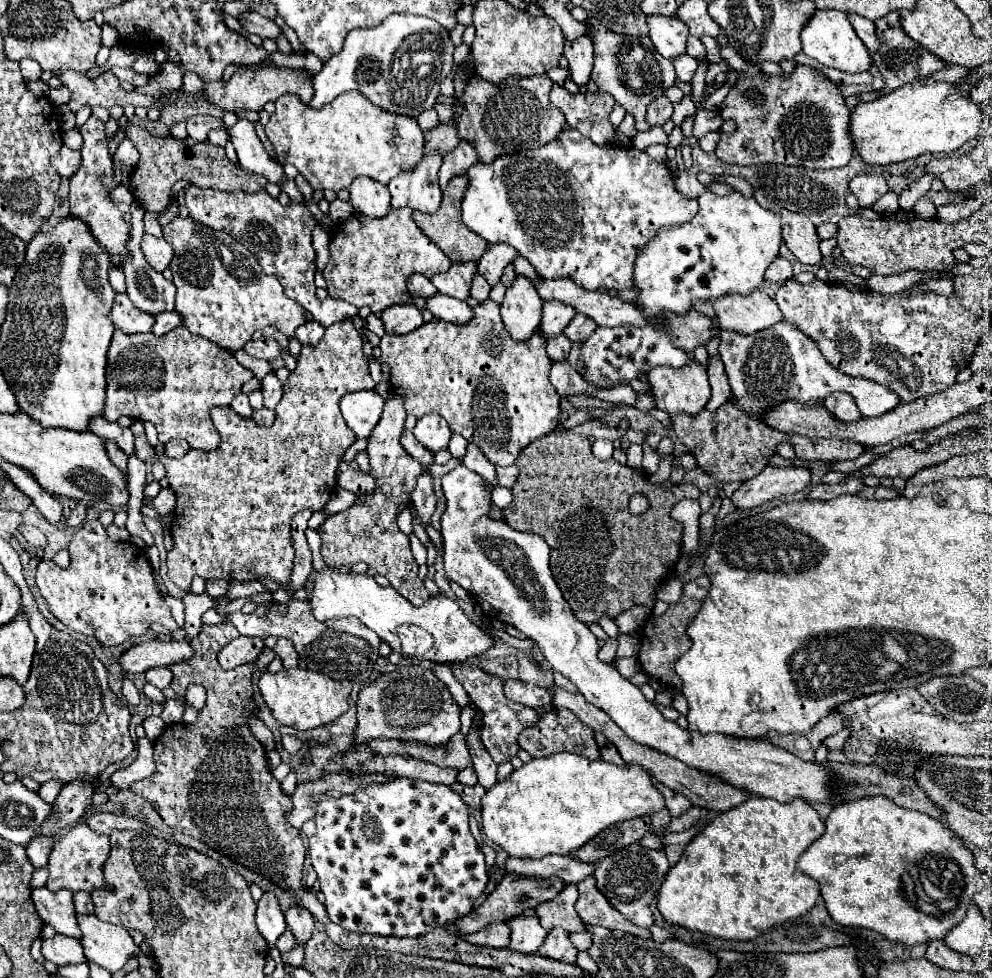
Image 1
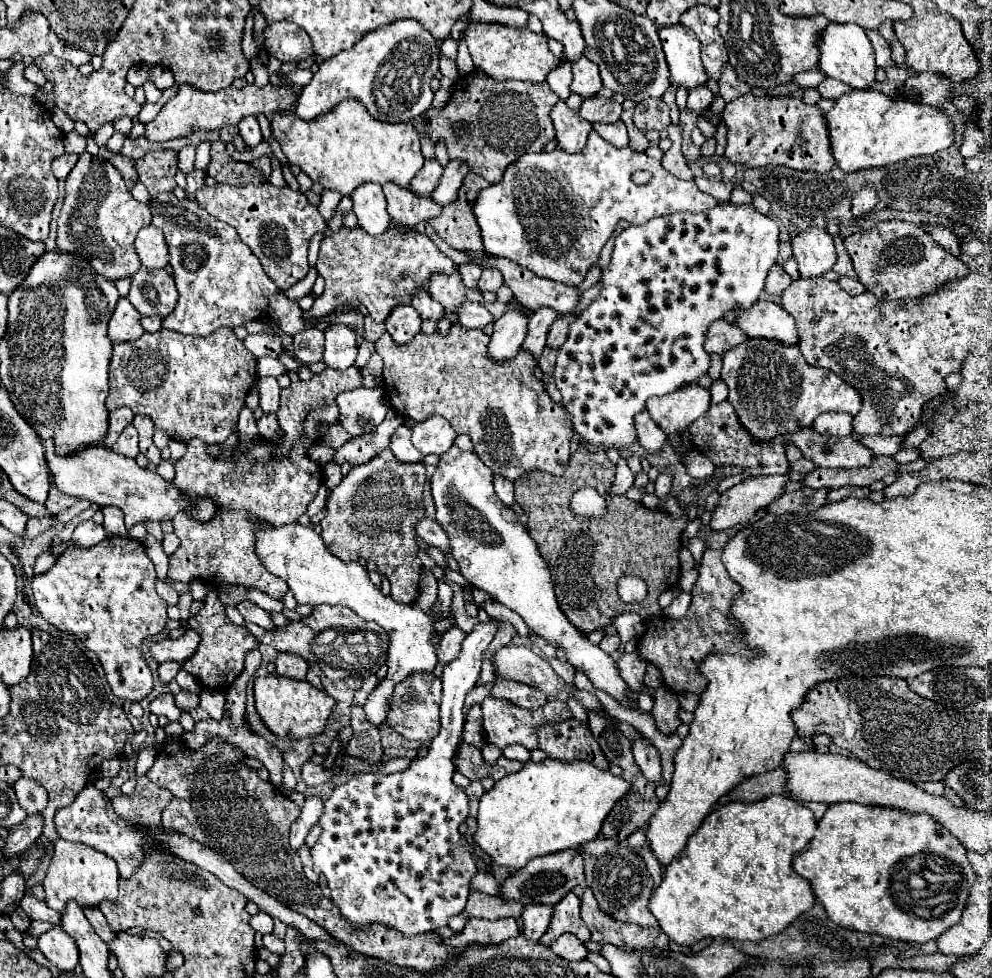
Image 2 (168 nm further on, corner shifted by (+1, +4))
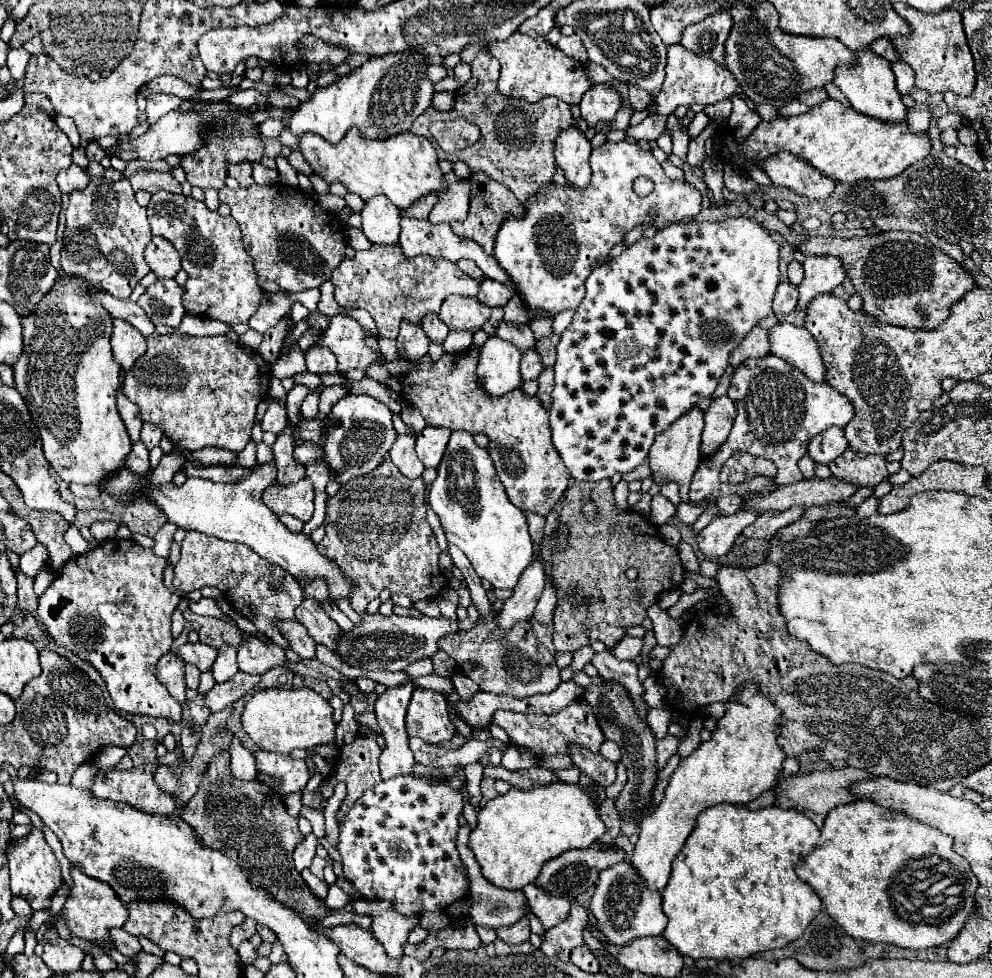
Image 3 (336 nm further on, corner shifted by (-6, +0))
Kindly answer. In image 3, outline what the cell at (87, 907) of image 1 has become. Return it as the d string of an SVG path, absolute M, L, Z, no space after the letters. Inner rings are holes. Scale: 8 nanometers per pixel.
M119 928L111 930L111 938L113 938L113 946L115 946L121 954L125 954L125 956L129 956L129 958L135 958L135 956L141 952L139 940L137 940L135 936L127 934L125 930L119 930Z

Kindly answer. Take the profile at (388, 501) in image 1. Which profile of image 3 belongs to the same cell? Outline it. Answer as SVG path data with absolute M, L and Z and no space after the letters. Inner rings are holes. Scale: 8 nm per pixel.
M385 460L367 476L349 480L327 500L325 538L319 542L319 550L345 572L347 580L353 580L349 604L357 614L363 614L365 606L379 598L385 588L417 602L435 598L447 586L447 578L439 570L441 550L425 512L425 484L421 478L405 478L391 460Z

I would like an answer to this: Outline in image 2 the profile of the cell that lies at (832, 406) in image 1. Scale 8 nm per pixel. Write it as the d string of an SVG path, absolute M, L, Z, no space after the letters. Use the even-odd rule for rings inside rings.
M824 412L814 420L814 430L826 436L850 436L852 434L852 420L848 412Z

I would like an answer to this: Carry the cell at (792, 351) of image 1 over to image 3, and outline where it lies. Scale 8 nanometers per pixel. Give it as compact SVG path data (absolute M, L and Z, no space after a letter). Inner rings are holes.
M765 356L765 358L757 358L757 360L745 360L745 364L741 364L737 368L737 372L731 376L731 388L727 392L727 396L735 402L735 408L737 408L737 416L735 416L735 422L733 422L733 428L731 428L731 434L727 438L727 442L713 454L709 456L707 460L703 460L693 476L693 482L691 482L691 490L689 490L689 500L699 504L707 498L717 498L717 496L747 496L747 494L755 494L755 492L761 492L769 486L787 486L787 484L793 484L793 482L799 482L803 478L801 470L797 468L797 462L807 454L807 444L809 440L827 430L827 428L843 428L851 418L853 418L853 406L851 402L841 396L839 392L835 392L829 384L815 384L811 380L807 380L807 376L803 372L799 372L797 368L793 368L791 364L787 364L785 360L781 360L779 356ZM733 452L749 452L757 458L769 458L775 462L777 466L777 476L773 480L764 478L764 476L756 476L749 482L743 482L741 484L719 484L719 472L723 468L723 464L727 462L727 458L733 454Z

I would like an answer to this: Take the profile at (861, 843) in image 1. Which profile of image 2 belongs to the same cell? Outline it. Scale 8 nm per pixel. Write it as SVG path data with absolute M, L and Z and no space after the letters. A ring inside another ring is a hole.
M854 802L828 806L808 850L798 852L792 866L812 884L826 914L838 926L920 944L936 940L950 926L958 924L968 890L974 884L974 870L966 858L966 850L938 820L926 816L926 812L890 812L890 808L866 808Z

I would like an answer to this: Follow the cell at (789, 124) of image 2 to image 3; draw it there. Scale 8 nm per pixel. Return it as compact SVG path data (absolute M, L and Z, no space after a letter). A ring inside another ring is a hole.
M779 152L763 162L763 168L767 176L783 188L789 188L801 196L807 196L811 200L829 198L835 182L827 176L821 176L813 166L805 164L803 160L795 158L789 152Z

